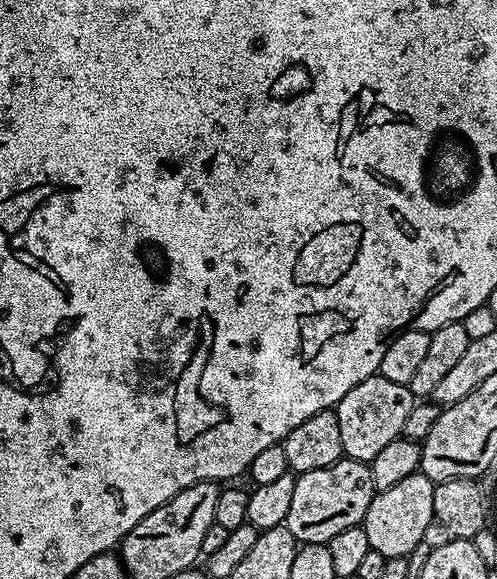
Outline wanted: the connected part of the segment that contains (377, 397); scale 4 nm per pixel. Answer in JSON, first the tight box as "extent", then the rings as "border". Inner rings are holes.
{"extent":[334,373,413,464],"border":[[[378,373],[366,377],[366,381],[362,381],[358,385],[354,385],[354,389],[350,389],[350,393],[346,393],[346,397],[342,397],[342,401],[334,408],[338,417],[338,430],[342,432],[342,449],[345,456],[371,464],[372,459],[378,457],[378,453],[382,453],[382,449],[386,449],[386,445],[390,445],[390,441],[403,436],[406,417],[410,414],[413,402],[412,390],[406,383],[386,381],[386,377],[382,377]]]}

